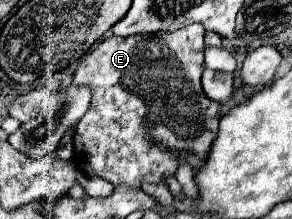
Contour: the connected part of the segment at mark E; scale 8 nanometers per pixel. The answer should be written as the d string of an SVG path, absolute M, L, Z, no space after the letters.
M187 25L179 31L173 33L149 33L149 35L131 35L131 37L109 37L105 41L101 41L91 53L87 53L81 63L79 69L75 71L75 85L87 85L91 89L91 105L87 109L87 113L79 119L75 135L73 135L73 145L75 145L75 165L77 169L81 169L85 175L95 175L101 177L113 185L125 183L125 185L135 185L139 187L143 181L145 183L161 183L165 181L169 175L175 173L177 165L187 161L191 167L199 167L201 161L207 157L211 143L215 139L217 127L219 127L219 103L207 99L203 87L201 87L201 73L205 69L203 63L203 55L205 55L205 43L203 43L203 35L205 29L203 25Z

